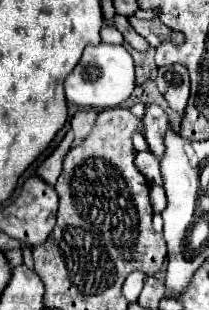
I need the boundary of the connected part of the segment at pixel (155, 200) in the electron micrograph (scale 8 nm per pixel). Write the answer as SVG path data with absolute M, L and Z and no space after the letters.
M154 184L150 190L150 198L152 198L152 208L154 212L162 212L166 206L166 196L164 196L164 188L160 184Z

